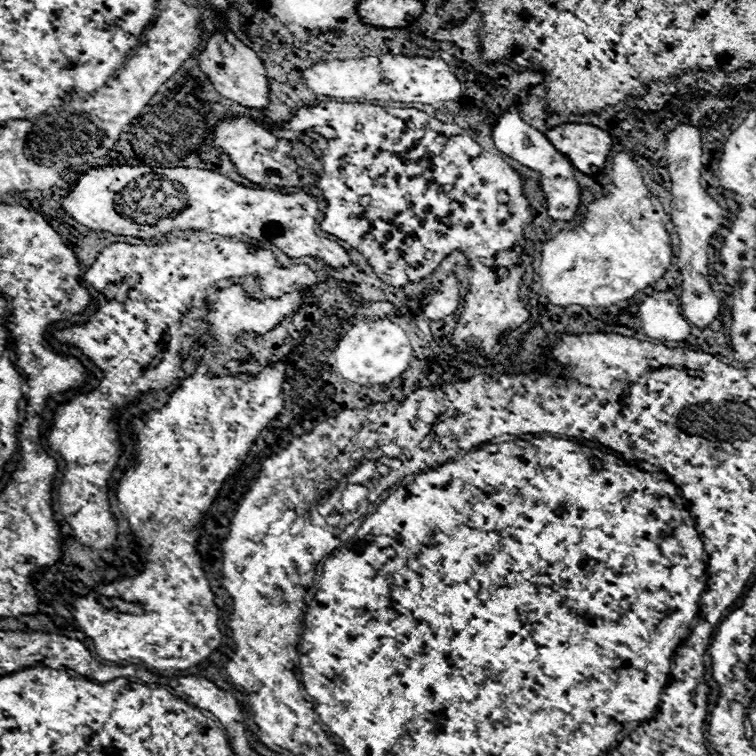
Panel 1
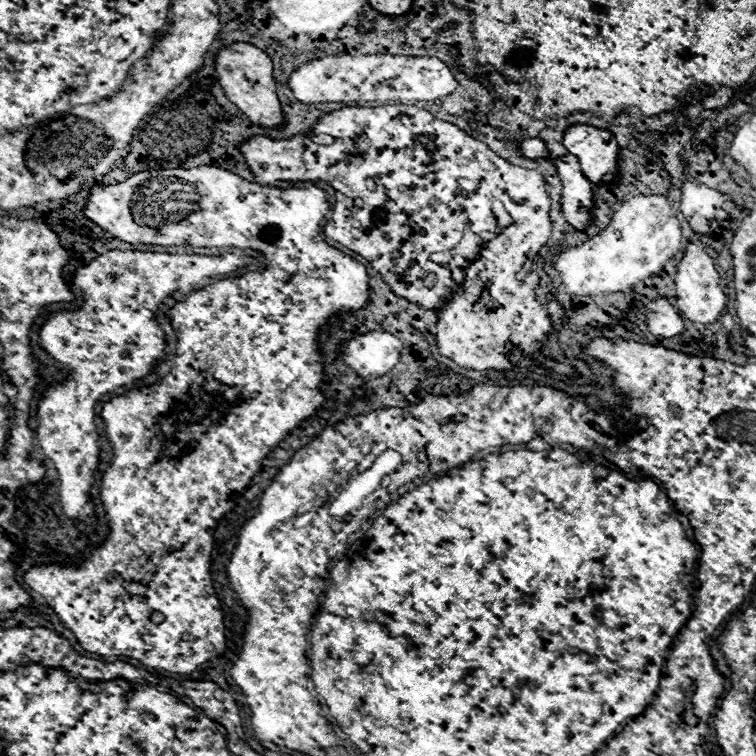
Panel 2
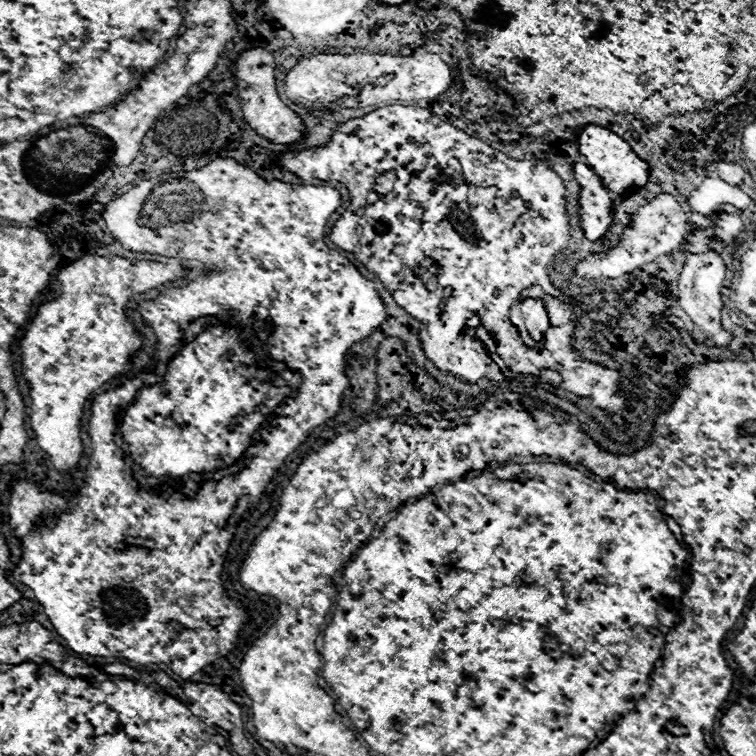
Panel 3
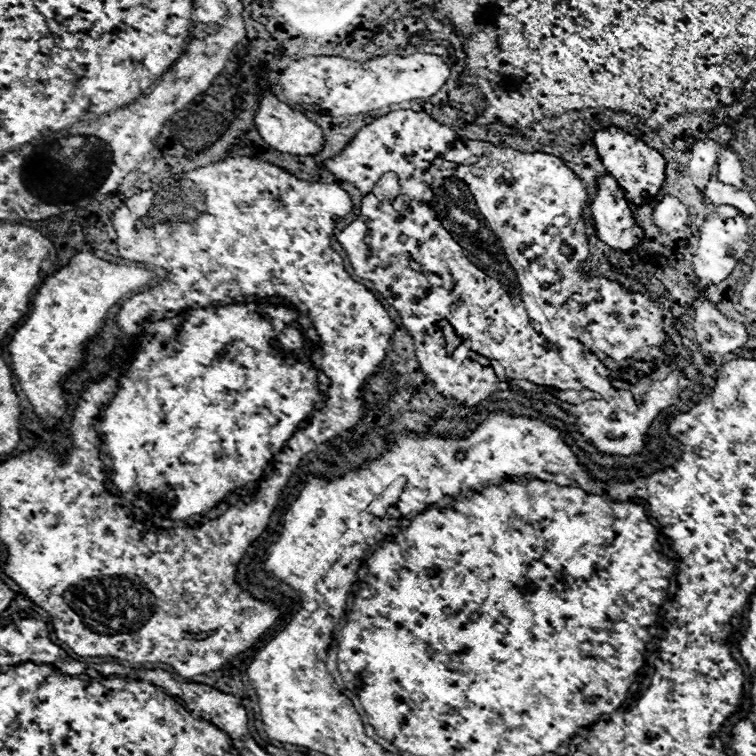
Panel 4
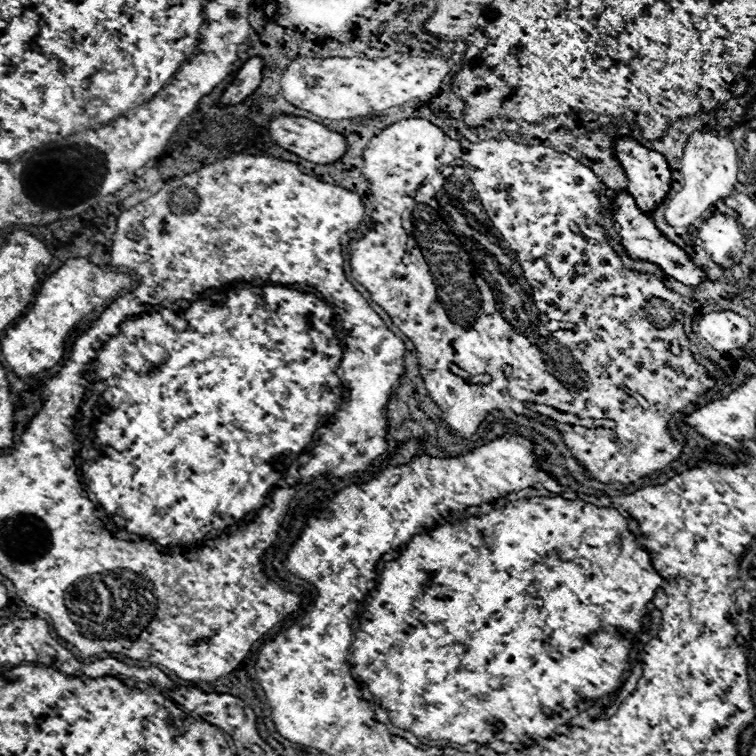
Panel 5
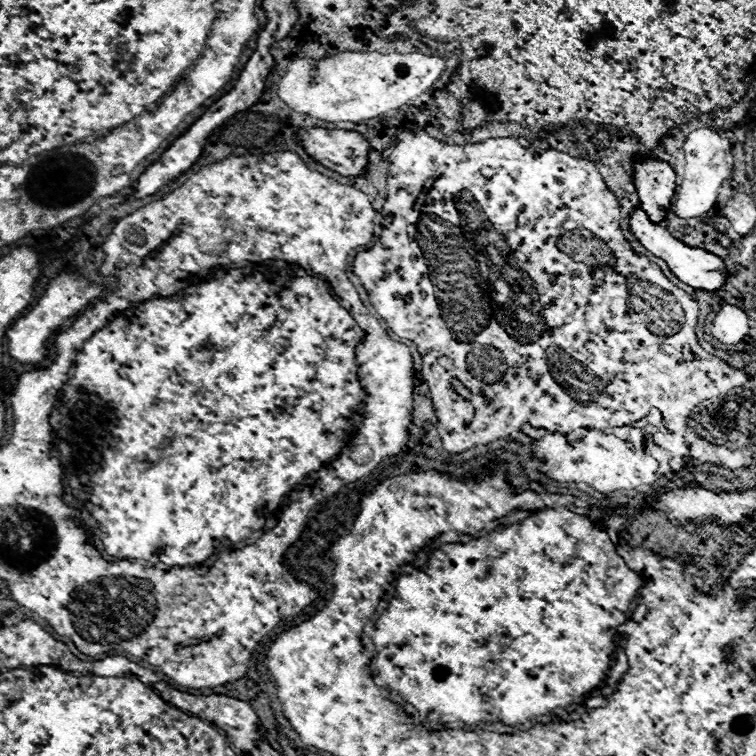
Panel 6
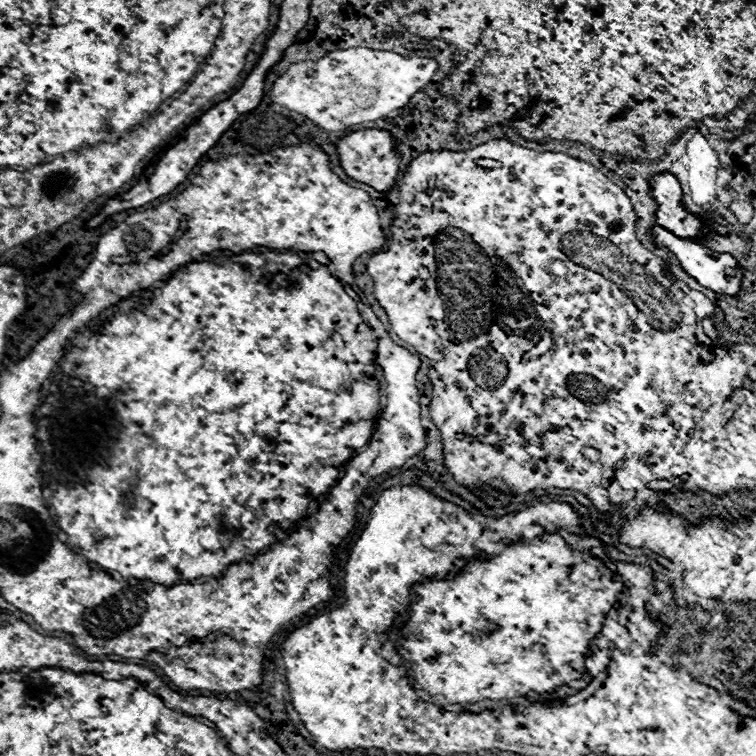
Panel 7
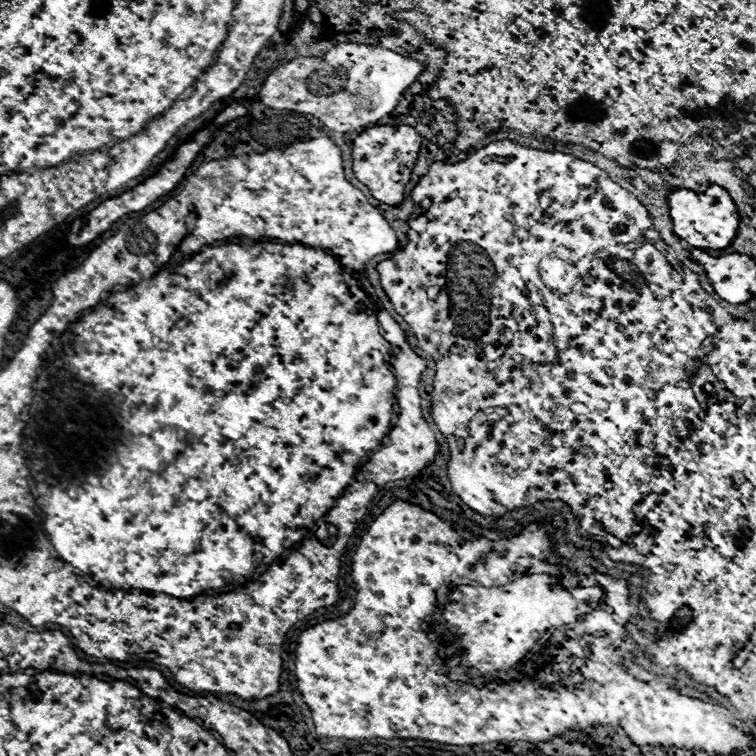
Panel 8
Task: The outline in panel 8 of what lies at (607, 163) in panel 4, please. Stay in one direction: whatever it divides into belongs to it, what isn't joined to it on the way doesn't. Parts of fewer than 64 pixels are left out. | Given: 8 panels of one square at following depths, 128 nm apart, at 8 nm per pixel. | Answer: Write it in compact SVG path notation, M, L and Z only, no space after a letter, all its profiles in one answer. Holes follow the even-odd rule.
M710 186L704 194L696 194L692 190L680 188L680 190L670 190L668 194L668 206L670 206L670 220L676 236L686 240L690 246L696 248L714 248L722 250L726 248L738 230L740 216L736 212L736 206L728 192L720 186Z

